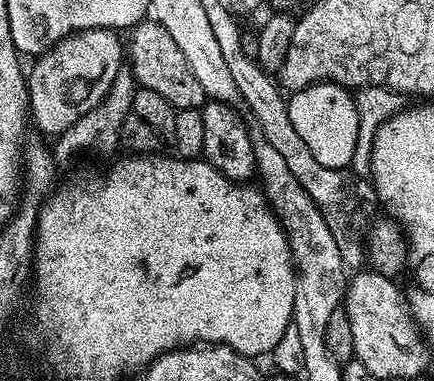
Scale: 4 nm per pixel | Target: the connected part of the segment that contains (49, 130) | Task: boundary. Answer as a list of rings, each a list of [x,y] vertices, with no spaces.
[[[113,29],[100,31],[79,31],[68,35],[62,43],[56,43],[50,51],[36,60],[33,68],[28,68],[29,113],[32,126],[38,127],[45,135],[60,137],[71,130],[83,116],[98,107],[111,89],[117,72],[123,67],[123,43],[117,40],[118,32]]]

